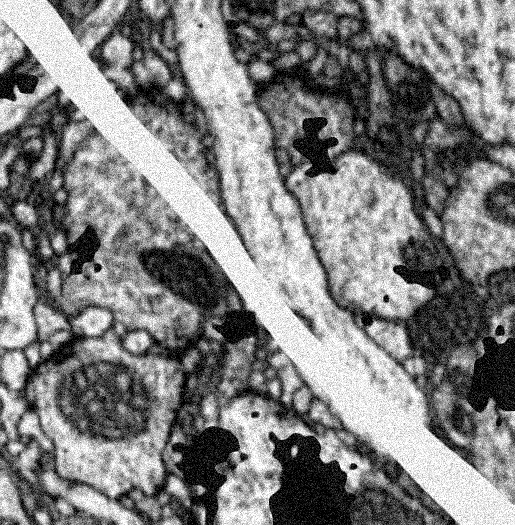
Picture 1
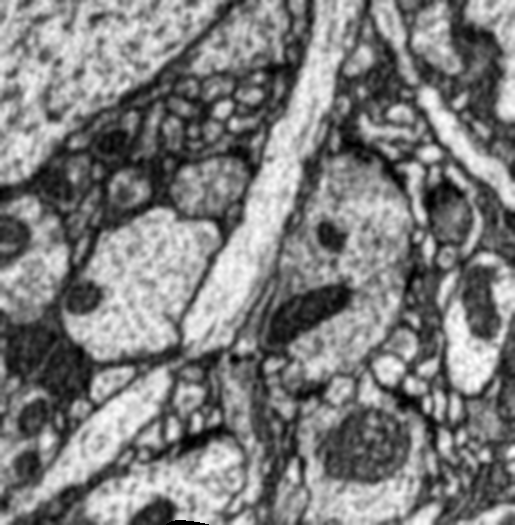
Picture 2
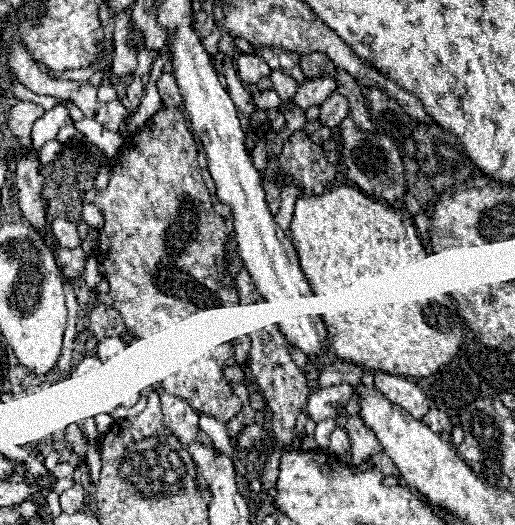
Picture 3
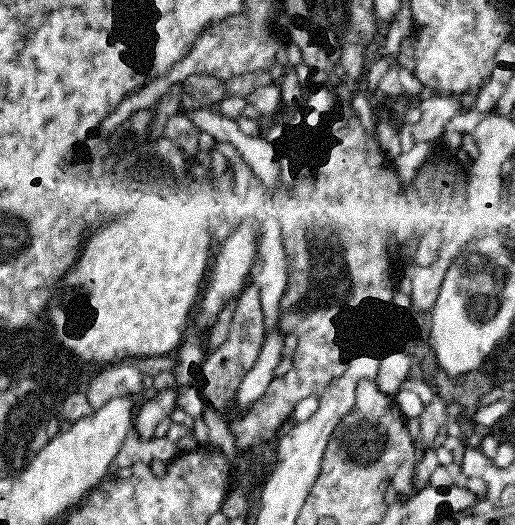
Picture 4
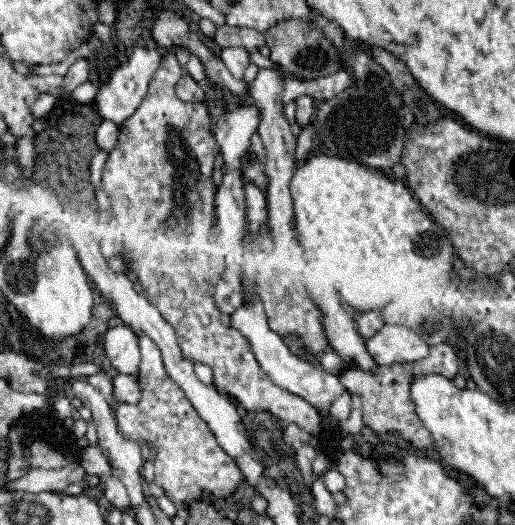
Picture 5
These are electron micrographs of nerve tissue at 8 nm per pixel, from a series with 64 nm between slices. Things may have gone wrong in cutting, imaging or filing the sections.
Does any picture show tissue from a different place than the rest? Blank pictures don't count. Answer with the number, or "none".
none

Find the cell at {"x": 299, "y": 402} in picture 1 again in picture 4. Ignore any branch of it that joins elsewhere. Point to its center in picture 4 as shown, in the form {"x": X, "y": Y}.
{"x": 177, "y": 432}

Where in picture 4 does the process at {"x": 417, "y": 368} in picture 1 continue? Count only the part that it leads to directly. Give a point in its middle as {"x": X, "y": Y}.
{"x": 76, "y": 406}

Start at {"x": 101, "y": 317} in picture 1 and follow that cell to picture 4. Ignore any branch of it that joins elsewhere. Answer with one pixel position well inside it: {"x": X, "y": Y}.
{"x": 394, "y": 367}

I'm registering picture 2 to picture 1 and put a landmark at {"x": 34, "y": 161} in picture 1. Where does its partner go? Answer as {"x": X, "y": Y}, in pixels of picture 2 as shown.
{"x": 448, "y": 205}

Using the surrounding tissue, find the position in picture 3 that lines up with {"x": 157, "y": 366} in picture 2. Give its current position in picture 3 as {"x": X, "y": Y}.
{"x": 360, "y": 374}

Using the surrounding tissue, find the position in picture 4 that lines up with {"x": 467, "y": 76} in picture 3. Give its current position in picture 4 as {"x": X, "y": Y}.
{"x": 48, "y": 100}

